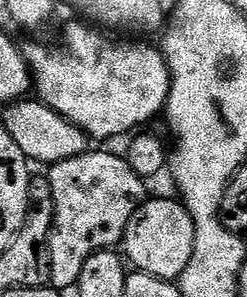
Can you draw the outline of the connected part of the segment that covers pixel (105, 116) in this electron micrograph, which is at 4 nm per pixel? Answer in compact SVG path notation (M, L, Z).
M81 23L68 25L62 32L62 44L55 48L50 44L21 45L22 57L30 67L37 99L56 110L65 120L75 124L95 141L114 140L125 132L133 133L138 130L133 128L148 123L157 112L159 115L166 107L166 99L170 96L170 68L166 64L166 58L155 45L153 48L150 44L133 44L130 41L133 39L130 38L109 40L105 31L89 23Z

